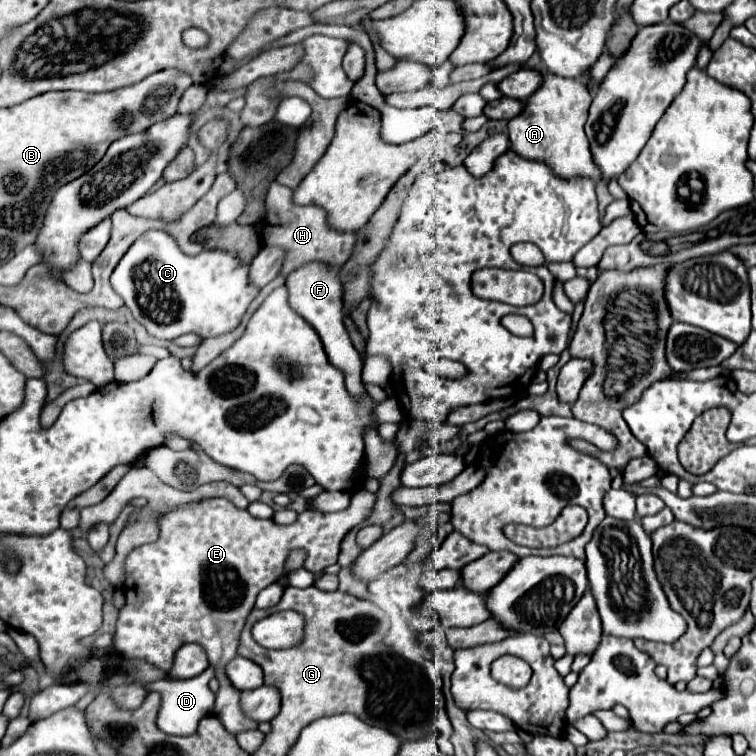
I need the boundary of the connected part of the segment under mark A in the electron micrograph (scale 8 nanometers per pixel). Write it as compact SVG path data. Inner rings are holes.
M545 72L543 86L527 98L527 108L513 120L509 120L509 150L515 154L547 164L557 178L589 178L597 182L601 170L593 162L589 140L585 136L585 122L591 106L591 94L577 78L557 78Z

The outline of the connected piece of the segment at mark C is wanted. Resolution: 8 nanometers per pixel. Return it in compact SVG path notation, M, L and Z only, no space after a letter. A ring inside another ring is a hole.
M147 230L131 244L111 274L111 286L125 300L135 320L139 320L151 336L161 340L173 340L189 332L201 338L221 336L241 322L247 306L259 294L259 288L249 280L249 264L241 264L235 254L227 250L203 250L197 256L187 256L179 250L175 238L163 230Z

